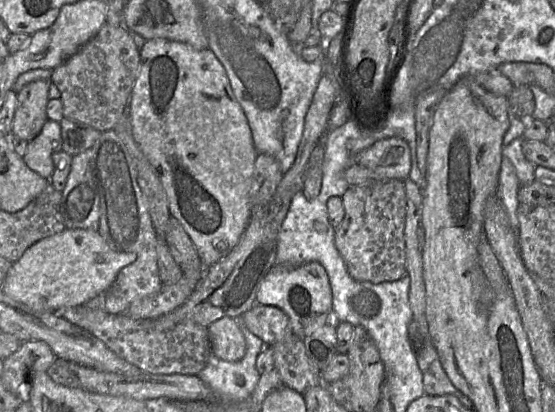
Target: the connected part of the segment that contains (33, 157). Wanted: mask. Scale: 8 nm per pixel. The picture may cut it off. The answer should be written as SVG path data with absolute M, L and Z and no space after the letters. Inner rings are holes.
M47 120L41 132L28 142L23 160L31 170L50 182L54 171L52 156L58 151L62 151L60 124Z

